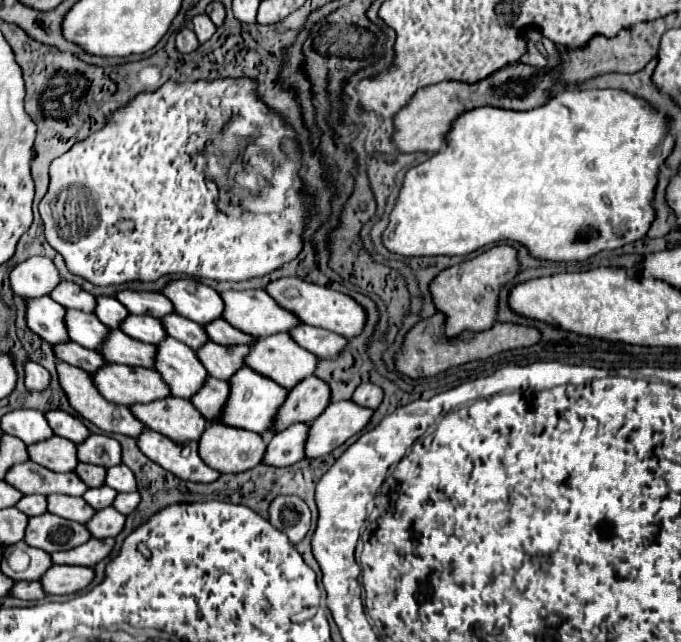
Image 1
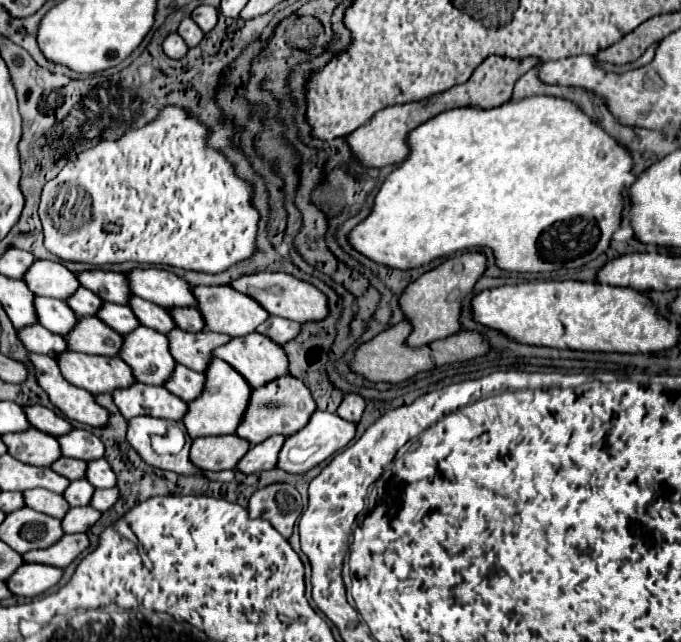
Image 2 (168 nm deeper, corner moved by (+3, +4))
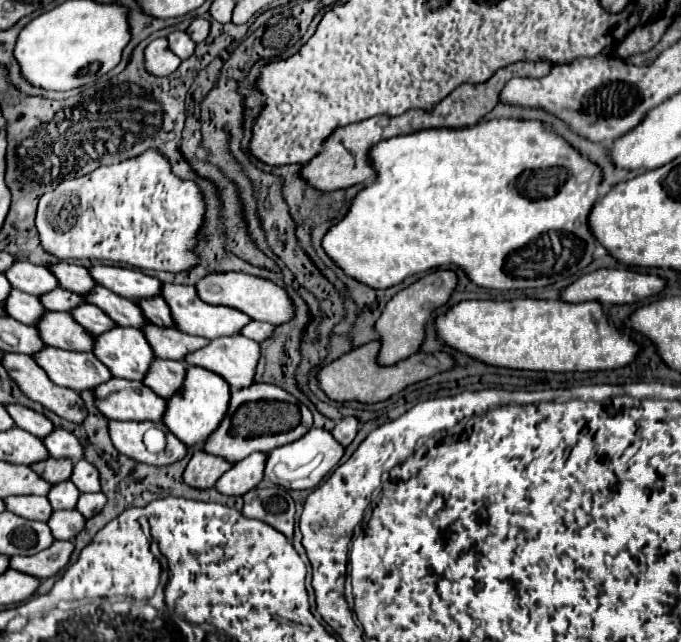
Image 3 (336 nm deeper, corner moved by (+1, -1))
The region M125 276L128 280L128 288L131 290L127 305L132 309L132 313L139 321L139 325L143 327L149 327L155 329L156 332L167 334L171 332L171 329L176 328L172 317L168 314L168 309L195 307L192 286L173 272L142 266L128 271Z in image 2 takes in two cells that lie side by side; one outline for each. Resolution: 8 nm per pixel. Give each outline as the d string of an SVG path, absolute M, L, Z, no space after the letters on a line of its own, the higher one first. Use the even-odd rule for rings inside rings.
M142 266L125 274L131 294L168 310L195 307L192 286L175 273Z
M131 294L128 298L128 303L134 317L139 321L139 325L155 329L156 332L167 334L171 329L175 329L172 317L169 316L168 311L160 305L146 301L137 295Z

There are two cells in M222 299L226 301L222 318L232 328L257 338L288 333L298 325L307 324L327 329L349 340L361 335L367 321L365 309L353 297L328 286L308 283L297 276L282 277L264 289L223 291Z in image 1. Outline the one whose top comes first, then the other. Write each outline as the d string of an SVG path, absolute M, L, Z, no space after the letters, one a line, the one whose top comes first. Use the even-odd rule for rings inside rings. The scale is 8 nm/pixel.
M297 276L282 277L272 281L270 285L267 285L266 291L282 307L296 313L302 324L327 329L327 331L342 335L347 340L361 335L367 321L365 309L353 297L330 289L328 286L308 283L308 281L299 279Z
M266 288L254 290L228 290L222 292L222 299L226 301L226 311L223 312L223 319L230 323L232 328L240 329L243 333L257 338L276 335L276 333L288 333L292 329L302 325L296 313L282 307Z

